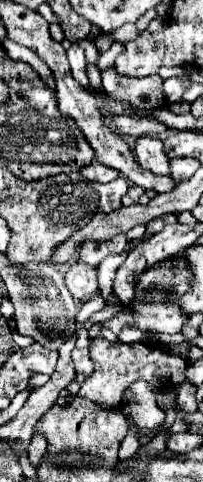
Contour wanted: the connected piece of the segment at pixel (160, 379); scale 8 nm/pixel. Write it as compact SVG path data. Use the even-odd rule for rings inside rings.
M96 337L90 345L90 357L94 361L94 371L90 377L86 377L78 395L86 397L86 399L90 399L96 405L106 407L106 409L116 409L120 405L120 399L122 399L126 385L130 385L138 379L146 379L156 389L178 387L184 381L186 363L180 355L168 355L168 353L160 351L158 347L146 347L144 343L126 345L126 343L110 343L104 337Z

